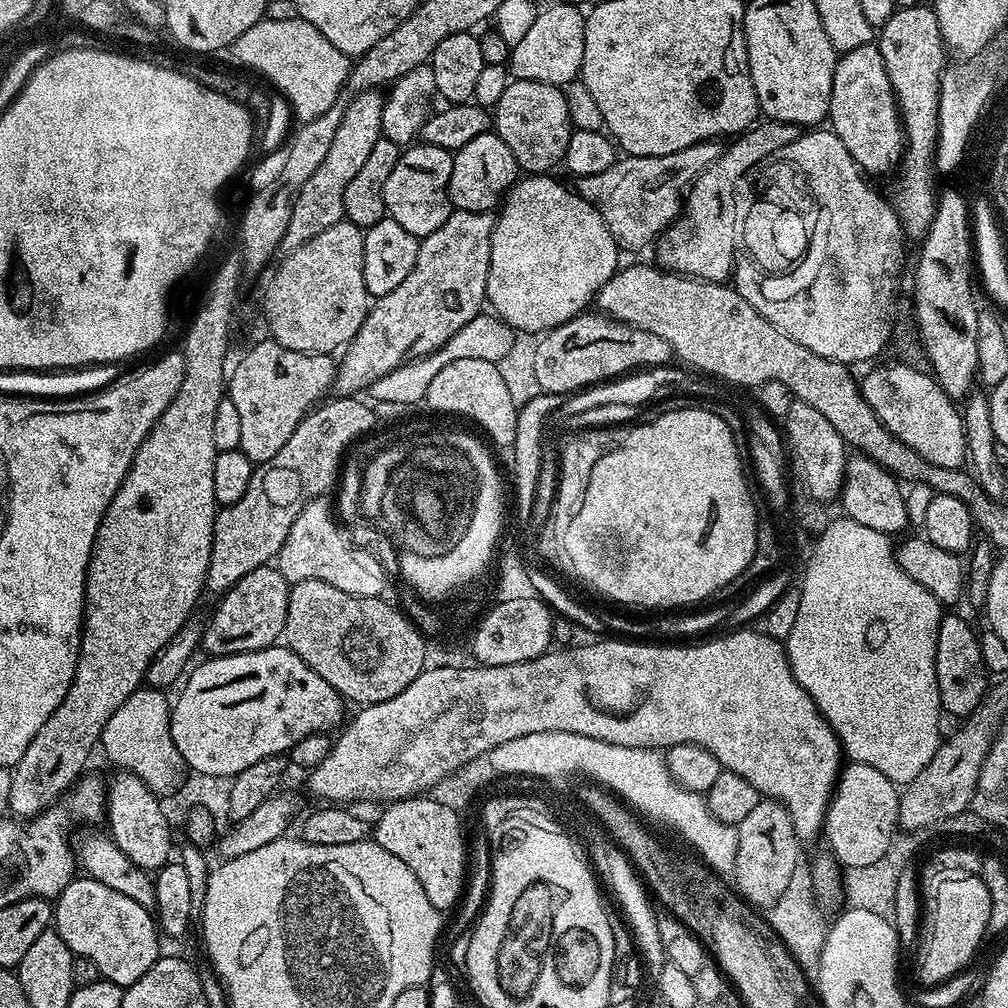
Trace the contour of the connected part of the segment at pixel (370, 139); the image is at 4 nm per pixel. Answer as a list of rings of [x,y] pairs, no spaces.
[[[379,91],[357,92],[349,99],[342,114],[342,123],[338,126],[338,131],[334,134],[334,142],[330,150],[326,153],[326,158],[322,161],[322,166],[306,178],[302,190],[296,196],[296,201],[290,214],[290,226],[286,226],[286,238],[283,242],[285,249],[291,250],[310,242],[322,230],[330,230],[338,221],[345,219],[344,195],[346,186],[350,186],[350,181],[354,174],[364,163],[366,157],[370,155],[370,150],[374,150],[374,142],[381,140],[382,114],[385,104],[385,97],[379,96]]]

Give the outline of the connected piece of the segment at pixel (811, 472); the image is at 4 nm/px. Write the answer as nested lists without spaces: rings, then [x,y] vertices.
[[[793,399],[790,414],[783,417],[782,432],[790,449],[791,463],[792,460],[796,463],[795,475],[804,484],[805,490],[818,501],[835,501],[844,486],[846,463],[846,445],[838,430],[834,430],[826,417],[819,410],[814,410],[814,406],[806,406],[806,402]]]

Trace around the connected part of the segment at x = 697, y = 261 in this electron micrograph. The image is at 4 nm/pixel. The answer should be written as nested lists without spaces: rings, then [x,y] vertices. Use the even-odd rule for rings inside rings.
[[[770,119],[757,122],[747,132],[739,133],[729,143],[733,144],[729,148],[725,147],[719,158],[691,185],[682,218],[677,219],[659,237],[654,248],[660,259],[659,267],[669,272],[678,272],[681,276],[695,276],[697,280],[727,281],[736,260],[734,194],[737,184],[760,161],[775,152],[783,152],[801,134],[801,125]]]

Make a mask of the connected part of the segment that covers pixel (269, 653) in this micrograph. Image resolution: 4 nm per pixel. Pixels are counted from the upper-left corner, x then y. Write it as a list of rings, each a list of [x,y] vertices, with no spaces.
[[[287,646],[205,661],[187,673],[180,697],[170,708],[174,746],[192,772],[236,776],[262,758],[291,753],[293,746],[310,734],[331,733],[331,728],[345,719],[346,704],[339,693]]]

